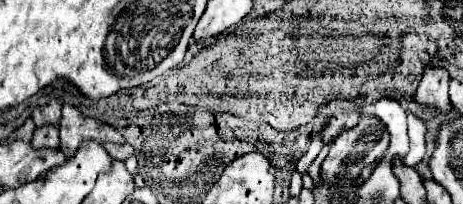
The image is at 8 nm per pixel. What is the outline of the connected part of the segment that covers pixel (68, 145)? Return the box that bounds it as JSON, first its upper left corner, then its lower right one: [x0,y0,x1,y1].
[60,104,124,158]

